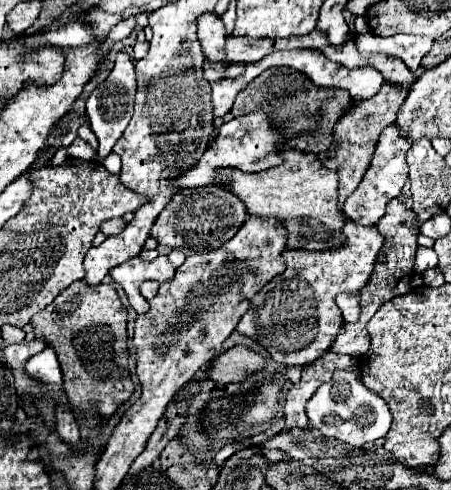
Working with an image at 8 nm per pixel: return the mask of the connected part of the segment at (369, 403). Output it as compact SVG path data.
M337 371L329 383L323 383L307 403L307 417L317 431L341 443L349 443L351 447L373 443L385 437L391 427L389 407L361 383L361 375L355 371Z

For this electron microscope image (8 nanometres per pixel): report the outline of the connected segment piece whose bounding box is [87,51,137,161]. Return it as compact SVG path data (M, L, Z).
M119 51L117 59L115 59L115 67L111 69L109 77L87 99L89 125L91 125L93 133L99 139L99 149L97 149L97 159L99 161L103 161L111 153L115 141L123 135L123 131L125 131L125 127L127 127L127 123L129 123L129 119L133 115L135 89L137 89L137 81L135 81L133 61L131 61L131 57L125 51Z

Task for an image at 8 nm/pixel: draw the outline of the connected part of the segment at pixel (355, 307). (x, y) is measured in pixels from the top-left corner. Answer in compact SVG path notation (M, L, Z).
M339 293L337 295L337 307L343 313L345 321L357 321L359 319L359 297L355 293Z

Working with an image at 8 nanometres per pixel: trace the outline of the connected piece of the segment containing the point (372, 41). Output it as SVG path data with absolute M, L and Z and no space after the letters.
M373 33L357 35L357 49L363 55L389 53L391 57L399 57L411 71L417 71L423 55L427 55L431 47L433 47L431 37L415 37L415 35L377 37Z

